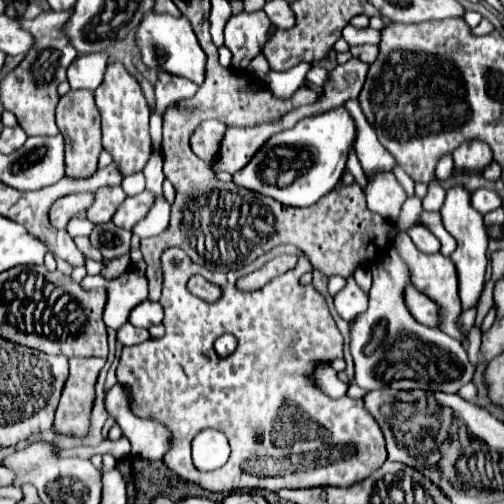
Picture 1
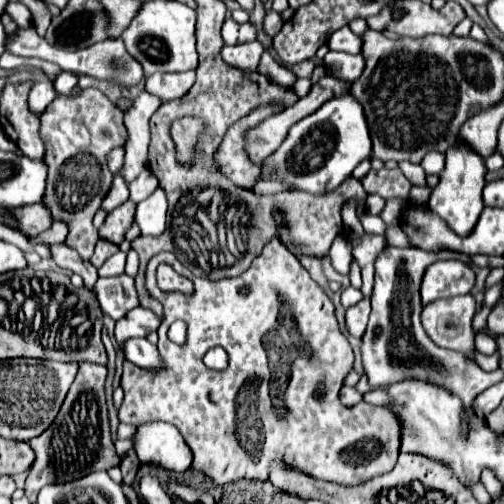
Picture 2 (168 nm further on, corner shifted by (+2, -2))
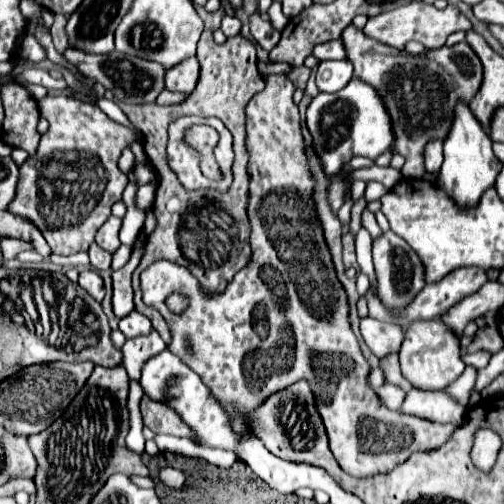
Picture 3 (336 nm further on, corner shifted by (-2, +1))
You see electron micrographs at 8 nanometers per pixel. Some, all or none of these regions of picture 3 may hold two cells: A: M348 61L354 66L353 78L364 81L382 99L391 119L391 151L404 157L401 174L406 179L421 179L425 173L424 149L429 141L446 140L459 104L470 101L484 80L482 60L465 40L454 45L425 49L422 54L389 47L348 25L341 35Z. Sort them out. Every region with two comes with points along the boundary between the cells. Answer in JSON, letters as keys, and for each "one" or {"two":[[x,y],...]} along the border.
{"A":"one"}

